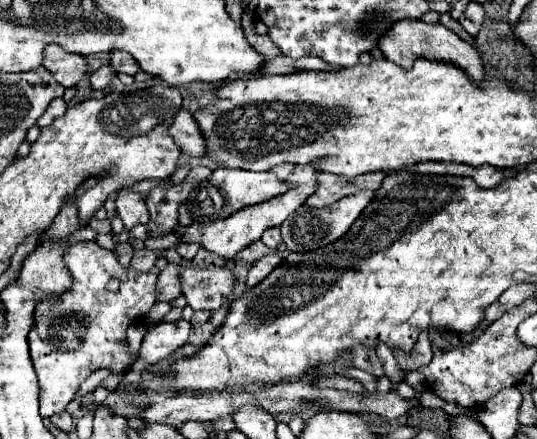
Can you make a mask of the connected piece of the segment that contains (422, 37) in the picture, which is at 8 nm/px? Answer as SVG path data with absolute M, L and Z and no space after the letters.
M401 20L385 36L381 36L379 50L385 54L387 60L399 64L405 70L409 70L417 58L429 58L437 62L455 64L465 74L469 74L471 82L475 84L481 84L481 80L485 78L485 66L483 66L481 54L471 44L463 42L455 32L445 28L443 24L425 24L421 20Z

